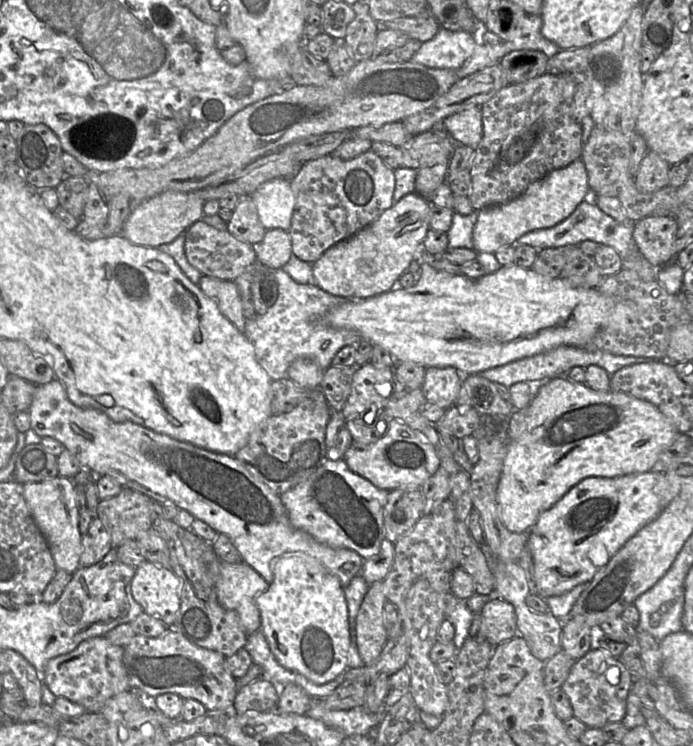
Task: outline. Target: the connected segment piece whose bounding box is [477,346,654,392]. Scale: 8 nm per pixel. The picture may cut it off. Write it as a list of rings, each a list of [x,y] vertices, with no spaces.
[[[559,346],[555,349],[540,354],[521,358],[501,366],[487,369],[478,373],[477,375],[482,376],[489,381],[502,384],[508,388],[517,382],[527,382],[530,388],[531,386],[534,386],[536,392],[539,385],[543,381],[557,376],[565,375],[574,366],[581,366],[586,368],[589,365],[597,365],[605,369],[607,373],[612,376],[614,373],[625,366],[651,361],[654,361],[654,359],[646,357],[615,355],[606,351],[592,350],[585,347]]]

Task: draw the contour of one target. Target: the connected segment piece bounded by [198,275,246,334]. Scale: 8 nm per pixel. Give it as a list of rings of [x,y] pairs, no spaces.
[[[203,276],[198,283],[201,291],[214,301],[219,311],[244,334],[245,318],[242,313],[242,298],[233,281]]]

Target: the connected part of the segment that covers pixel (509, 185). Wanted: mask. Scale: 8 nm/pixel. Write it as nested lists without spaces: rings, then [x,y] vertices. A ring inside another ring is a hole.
[[[544,73],[526,82],[502,88],[480,107],[483,136],[469,166],[472,191],[468,200],[474,211],[509,202],[523,194],[531,183],[580,159],[584,145],[583,129],[581,122],[572,117],[576,88],[577,77],[572,74]]]

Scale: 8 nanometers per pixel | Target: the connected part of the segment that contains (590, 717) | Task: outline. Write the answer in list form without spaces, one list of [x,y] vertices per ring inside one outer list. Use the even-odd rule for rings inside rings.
[[[596,645],[573,665],[562,690],[573,708],[573,717],[587,728],[602,729],[610,723],[622,722],[627,707],[627,697],[632,691],[634,675],[622,662]]]

